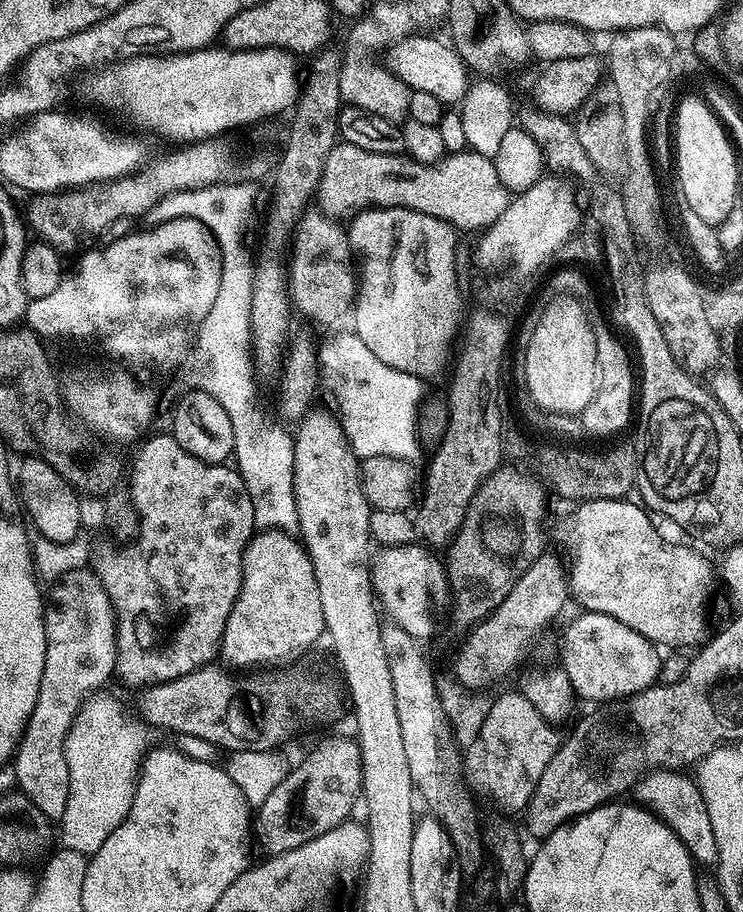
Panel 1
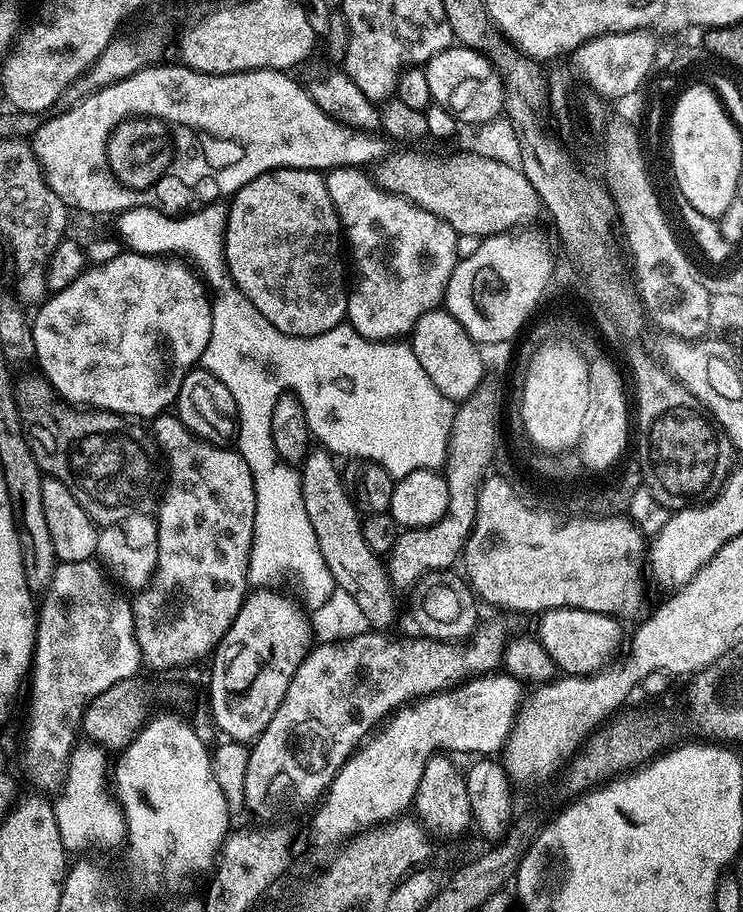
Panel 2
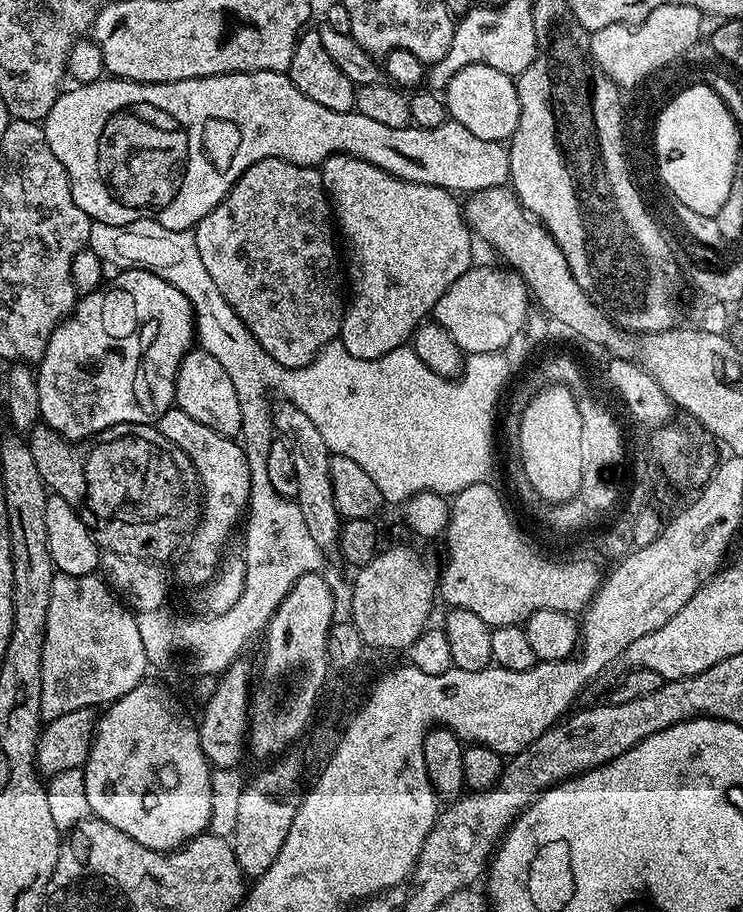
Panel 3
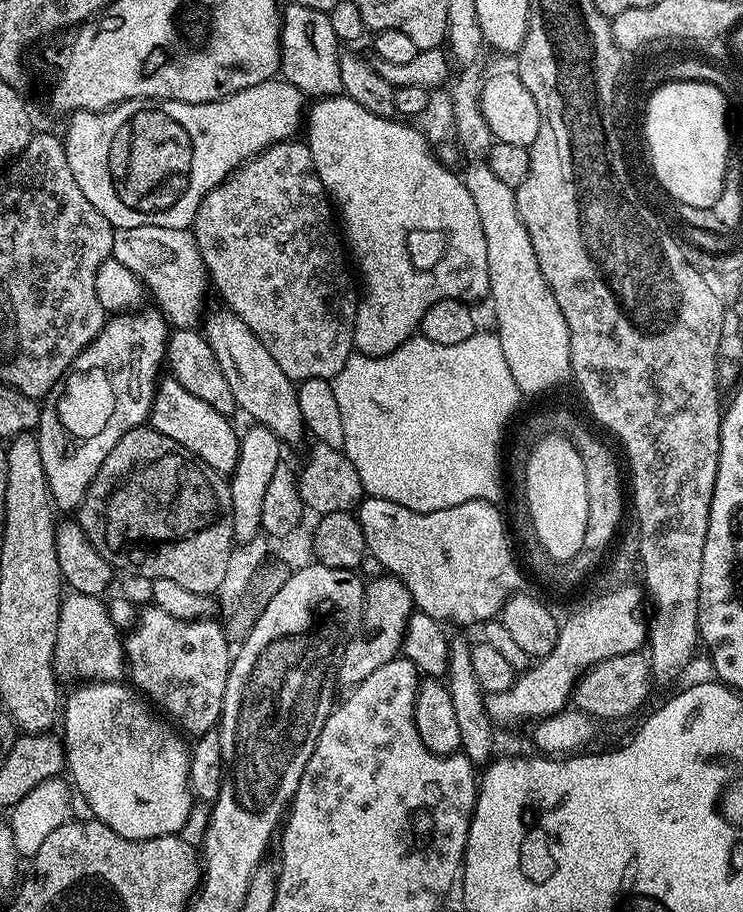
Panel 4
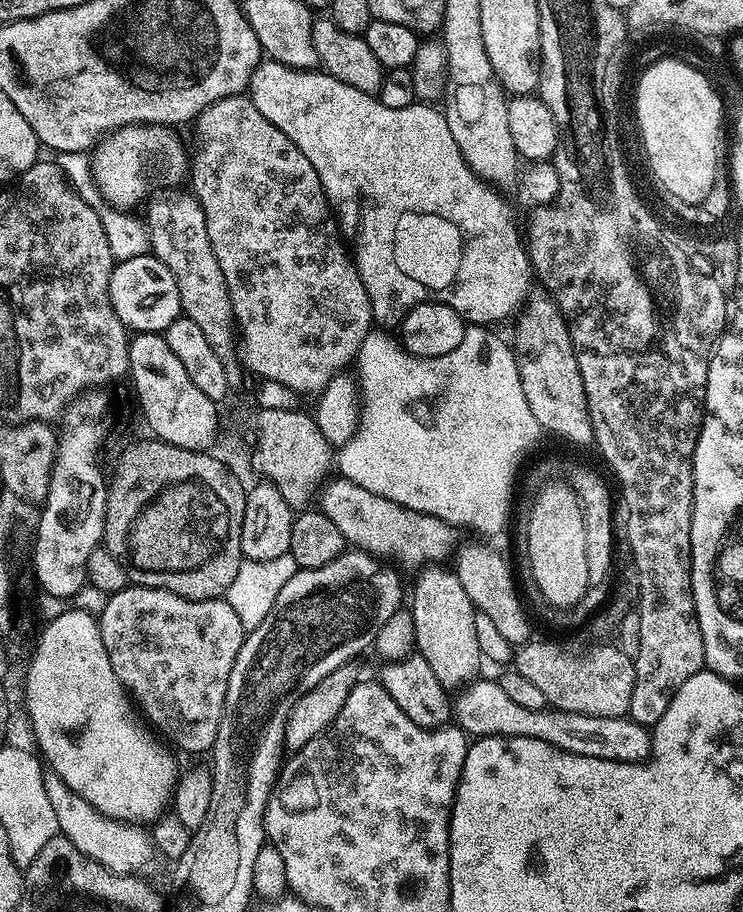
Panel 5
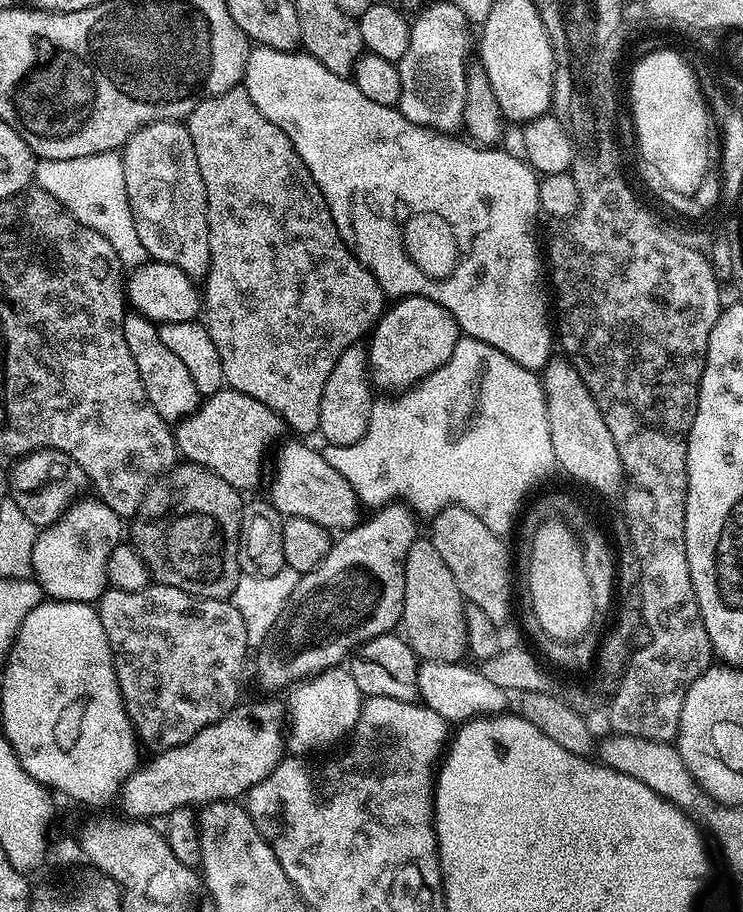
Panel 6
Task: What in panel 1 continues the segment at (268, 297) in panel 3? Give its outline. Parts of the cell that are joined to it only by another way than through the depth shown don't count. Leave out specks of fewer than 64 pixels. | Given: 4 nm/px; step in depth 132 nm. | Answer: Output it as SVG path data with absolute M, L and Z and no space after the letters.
M309 211L296 225L294 239L290 244L292 264L290 260L288 287L290 299L299 315L301 312L320 324L332 324L339 316L347 312L349 315L356 299L358 272L354 267L354 253L345 225L325 216L321 211L315 211Z

